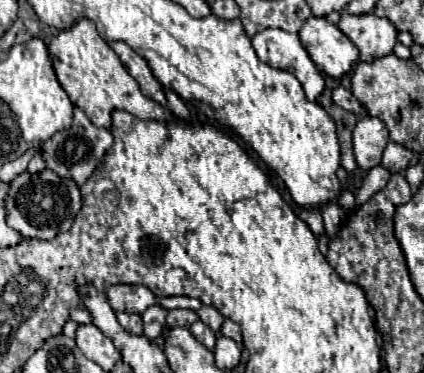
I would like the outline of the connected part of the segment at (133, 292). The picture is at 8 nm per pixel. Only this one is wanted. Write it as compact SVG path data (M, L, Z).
M114 284L106 290L106 296L116 312L136 312L142 314L148 306L156 304L156 296L146 286Z

